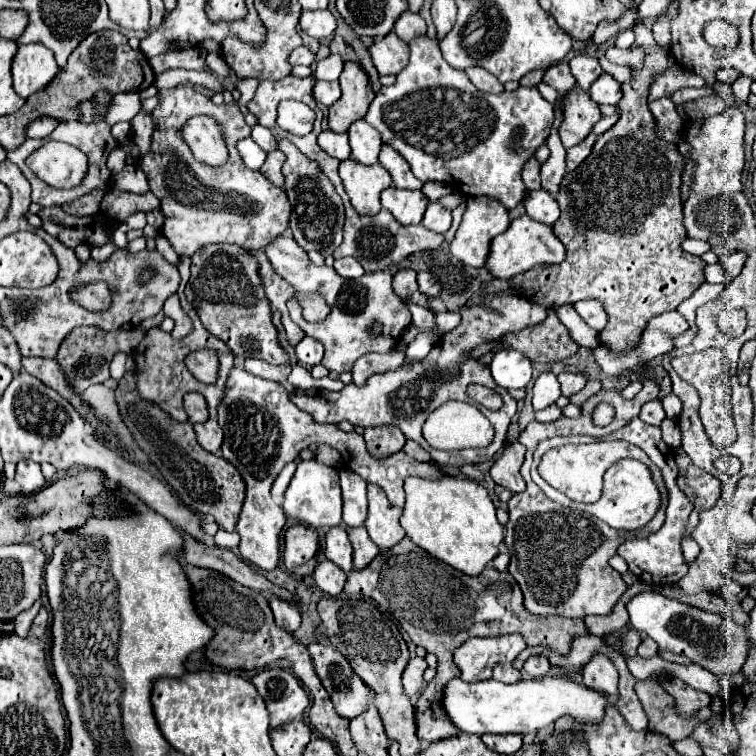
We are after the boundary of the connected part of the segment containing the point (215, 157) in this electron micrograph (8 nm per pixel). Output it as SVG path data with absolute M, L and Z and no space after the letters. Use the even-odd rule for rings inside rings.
M195 116L183 126L183 136L193 146L193 156L211 166L223 166L227 148L221 138L221 126L209 116Z

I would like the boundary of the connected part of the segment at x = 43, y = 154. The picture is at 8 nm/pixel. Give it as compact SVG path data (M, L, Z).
M49 141L35 150L27 158L27 166L53 188L73 188L87 172L85 154L59 141Z

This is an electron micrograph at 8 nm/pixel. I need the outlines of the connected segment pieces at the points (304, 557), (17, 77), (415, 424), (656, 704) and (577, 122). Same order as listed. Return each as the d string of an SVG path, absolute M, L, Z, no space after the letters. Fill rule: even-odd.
M295 524L285 530L285 546L283 546L283 562L287 560L287 570L297 576L313 574L317 564L319 536L315 528L305 524Z
M21 44L13 58L13 88L21 98L47 88L59 74L53 52L43 44Z
M491 294L489 302L483 306L473 306L473 308L463 308L461 310L461 324L451 330L449 334L443 336L443 342L437 342L431 352L427 354L427 358L411 362L405 360L397 370L391 372L383 372L383 374L373 374L369 376L369 380L365 382L365 386L357 386L357 384L347 384L341 392L329 392L329 390L321 390L321 388L309 388L309 390L301 390L295 388L291 392L291 400L307 414L313 416L315 422L319 424L339 424L341 420L349 420L353 426L361 426L361 428L369 428L369 426L397 426L405 438L411 438L415 442L419 442L429 454L431 458L439 464L439 466L463 466L463 464L479 464L479 462L487 462L495 456L495 452L505 444L505 436L507 436L507 428L511 424L513 414L517 412L517 402L511 398L511 394L497 386L491 378L489 366L485 366L483 362L479 362L477 358L469 356L469 350L485 344L485 342L495 342L505 334L523 330L525 326L533 326L537 322L543 322L545 318L545 308L543 306L535 306L535 302L529 302L527 298L515 298L509 294ZM467 384L483 384L493 388L495 392L499 392L503 396L503 408L497 411L487 410L485 406L481 406L479 402L475 404L475 400L471 400L465 394ZM447 400L463 400L463 402L471 402L473 406L477 406L479 410L493 424L495 430L495 438L489 446L485 448L469 448L469 450L449 450L449 452L441 452L441 450L433 450L423 434L423 422L425 418L431 414L431 410L435 410L437 406L445 404Z
M647 678L635 684L635 694L639 696L643 710L649 716L649 728L667 734L669 740L683 740L691 732L691 722L681 718L673 708L671 696L659 688L657 680Z
M577 86L561 96L561 112L563 120L559 126L559 138L565 148L579 144L591 132L595 122L601 120L599 106Z

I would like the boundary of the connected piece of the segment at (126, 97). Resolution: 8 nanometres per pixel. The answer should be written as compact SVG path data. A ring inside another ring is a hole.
M125 92L125 94L115 94L113 104L105 114L105 120L109 124L117 124L121 120L133 120L135 114L141 110L141 100L139 92Z

